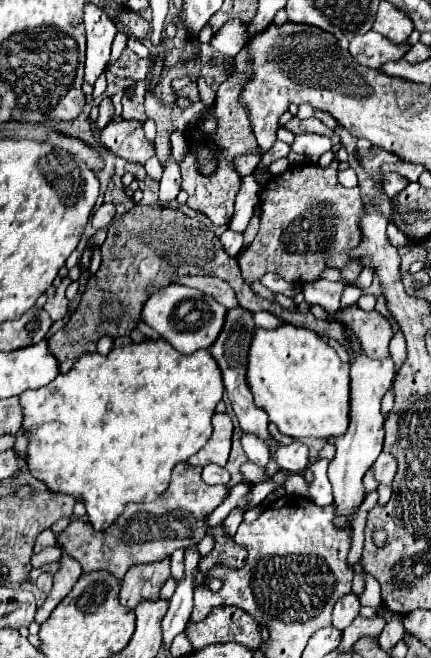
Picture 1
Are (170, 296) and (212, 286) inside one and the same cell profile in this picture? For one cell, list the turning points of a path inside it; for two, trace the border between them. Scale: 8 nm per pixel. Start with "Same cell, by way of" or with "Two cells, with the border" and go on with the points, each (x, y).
Two cells, with the border (174, 284), (198, 289), (210, 295), (215, 301), (225, 304), (228, 310)

